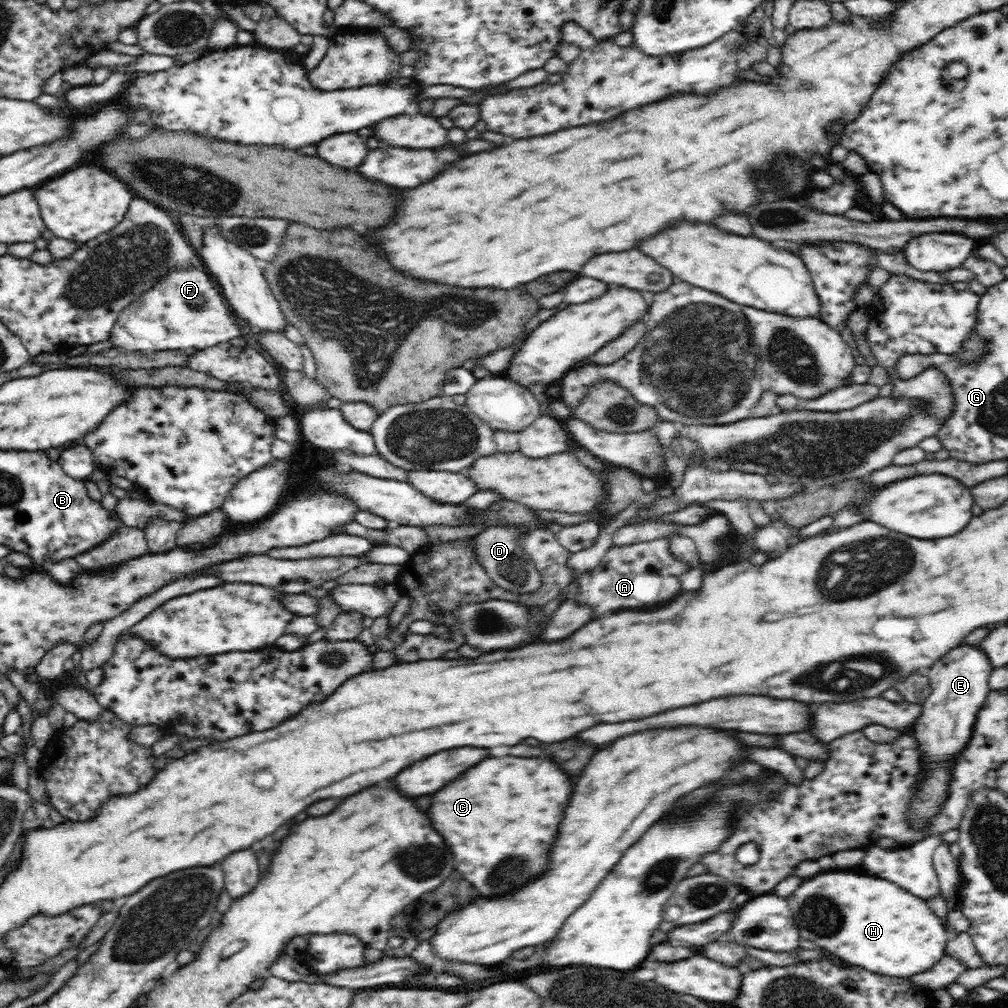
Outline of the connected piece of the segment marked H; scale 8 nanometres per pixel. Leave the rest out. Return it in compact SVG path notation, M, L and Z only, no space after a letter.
M821 872L816 880L812 878L804 882L785 900L792 912L801 940L810 941L817 947L828 950L832 956L848 964L860 966L882 976L908 979L914 974L930 970L944 957L944 948L950 938L942 919L928 907L924 899L912 896L896 884L880 878L858 876L848 872Z

